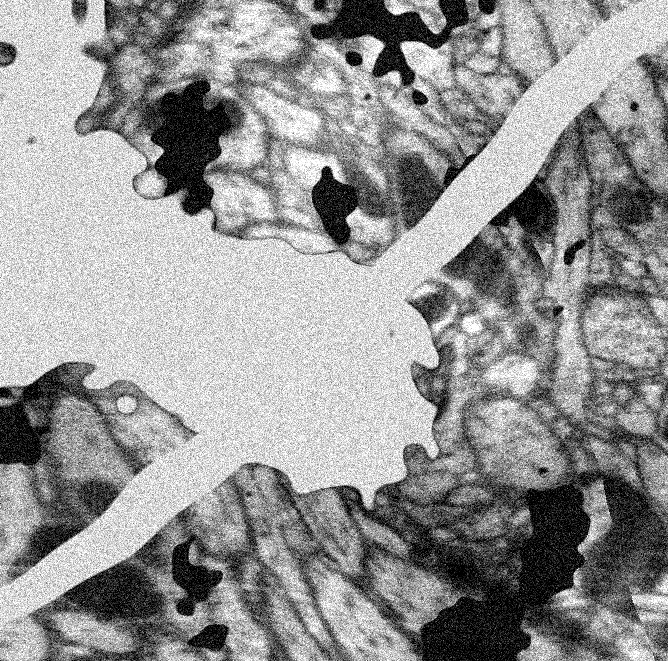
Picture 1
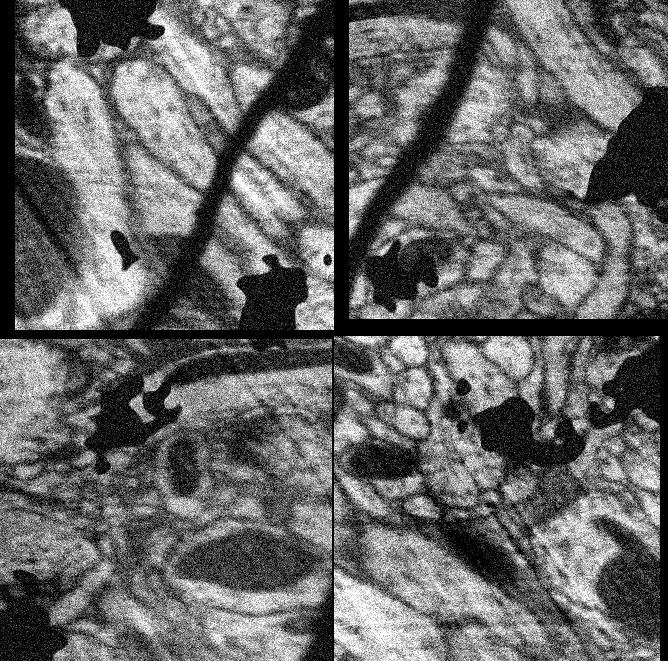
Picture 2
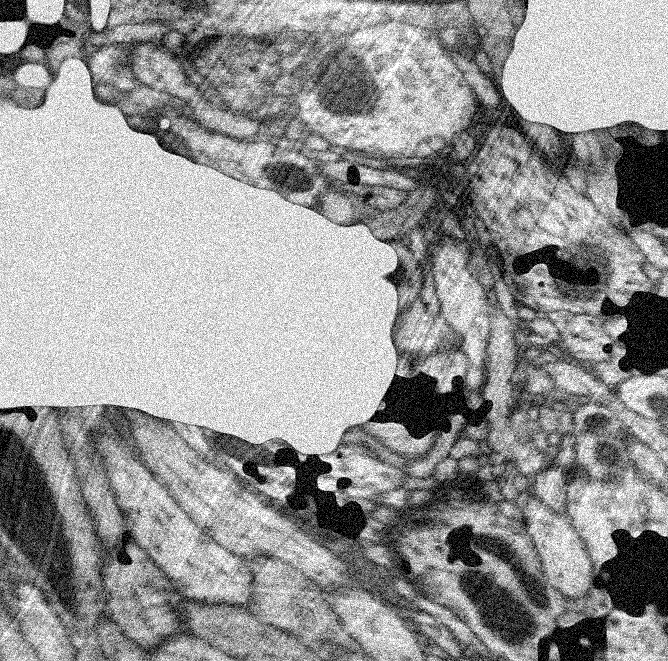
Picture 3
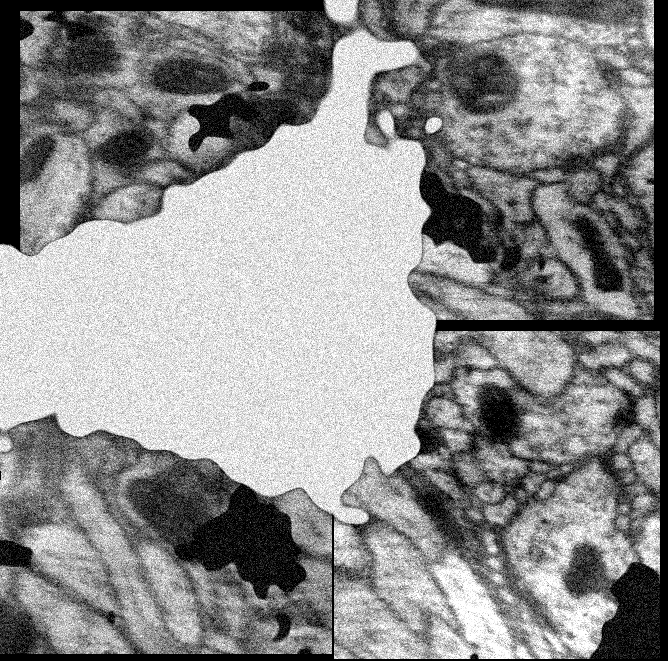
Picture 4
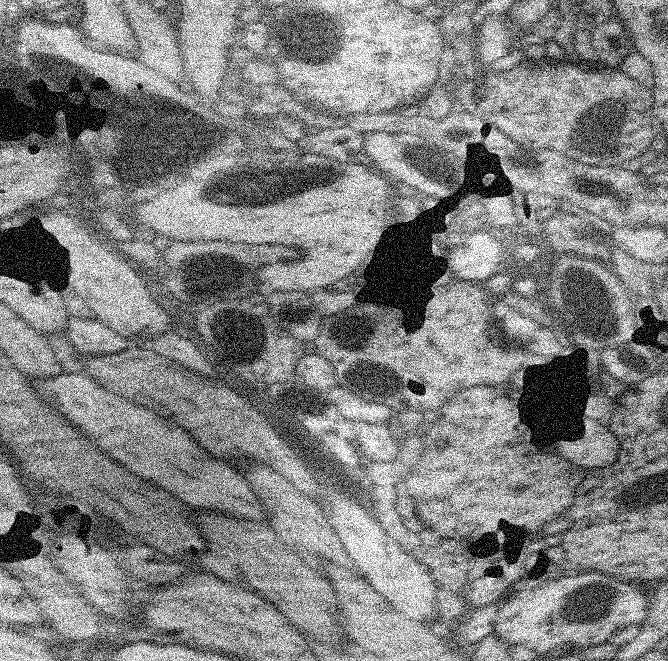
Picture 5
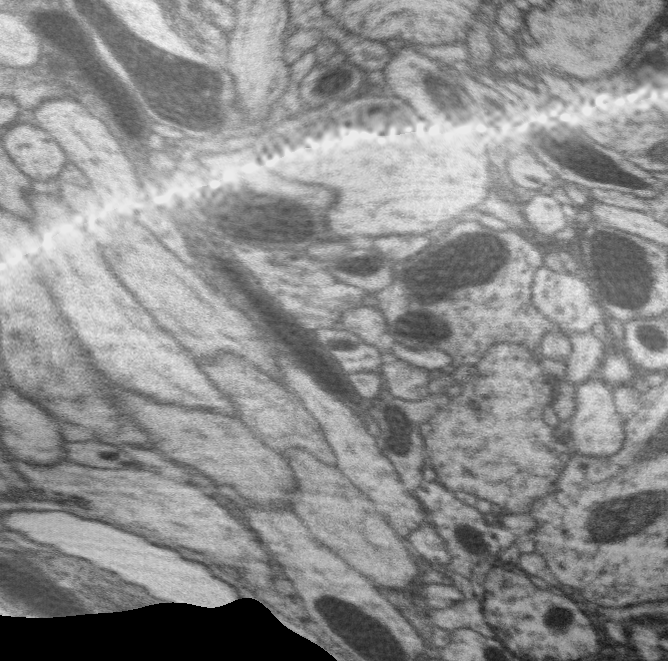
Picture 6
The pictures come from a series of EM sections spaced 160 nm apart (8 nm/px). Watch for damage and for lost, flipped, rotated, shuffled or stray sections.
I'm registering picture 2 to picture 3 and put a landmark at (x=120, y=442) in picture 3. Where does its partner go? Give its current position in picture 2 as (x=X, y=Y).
(x=263, y=195)

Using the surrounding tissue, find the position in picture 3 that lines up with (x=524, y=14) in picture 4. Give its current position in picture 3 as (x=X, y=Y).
(x=382, y=5)

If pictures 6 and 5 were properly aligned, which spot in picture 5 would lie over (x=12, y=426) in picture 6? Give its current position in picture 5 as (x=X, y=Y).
(x=54, y=532)

